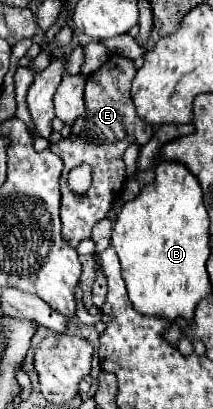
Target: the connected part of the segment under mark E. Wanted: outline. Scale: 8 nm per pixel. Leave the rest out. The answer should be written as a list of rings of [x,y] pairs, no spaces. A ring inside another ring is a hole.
[[[111,53],[109,59],[93,71],[85,81],[85,103],[87,103],[87,115],[83,115],[71,129],[71,135],[49,149],[63,159],[63,175],[61,175],[61,223],[63,223],[63,239],[77,247],[79,241],[91,237],[91,229],[97,221],[107,217],[109,207],[117,193],[121,191],[125,183],[125,163],[123,153],[129,145],[137,143],[139,147],[145,145],[151,137],[151,125],[145,123],[133,105],[131,99],[131,81],[135,77],[135,65],[129,57],[123,57],[119,53]],[[87,163],[91,167],[91,187],[87,193],[77,195],[67,185],[67,173]]]

